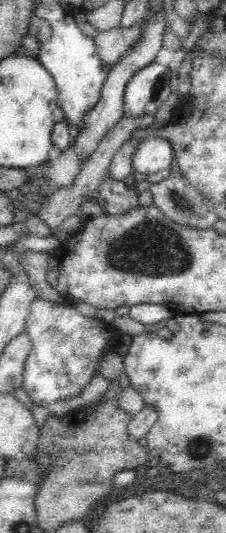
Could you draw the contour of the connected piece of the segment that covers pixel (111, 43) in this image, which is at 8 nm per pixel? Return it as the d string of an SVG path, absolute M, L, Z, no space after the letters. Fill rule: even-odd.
M141 24L129 28L115 27L111 30L99 31L95 36L96 52L103 64L110 68L131 50L131 47L142 37Z

